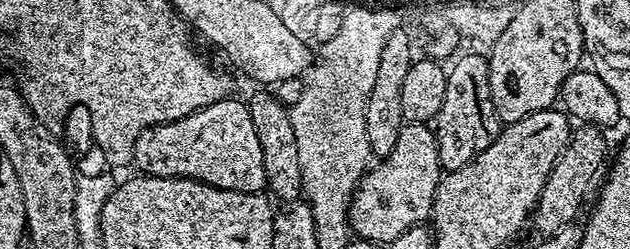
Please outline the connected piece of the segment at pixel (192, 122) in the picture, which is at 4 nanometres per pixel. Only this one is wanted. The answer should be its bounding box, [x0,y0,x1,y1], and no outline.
[133,96,267,194]

